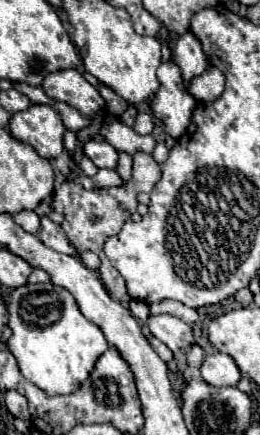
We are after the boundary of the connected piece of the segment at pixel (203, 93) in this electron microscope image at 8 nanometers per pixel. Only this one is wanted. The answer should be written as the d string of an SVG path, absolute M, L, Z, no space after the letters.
M208 67L200 77L192 79L188 85L190 95L196 101L214 101L224 91L224 75L216 67Z

